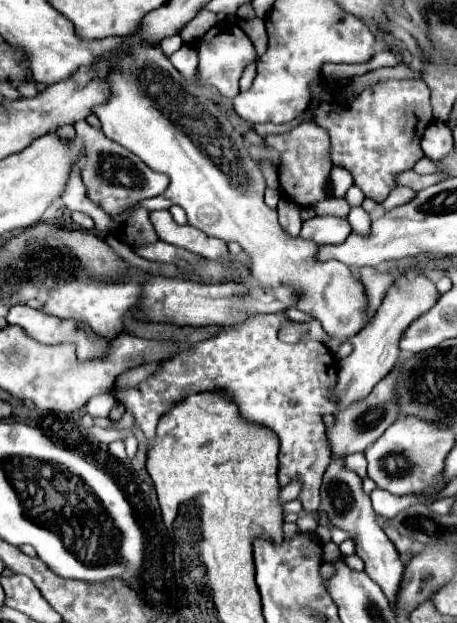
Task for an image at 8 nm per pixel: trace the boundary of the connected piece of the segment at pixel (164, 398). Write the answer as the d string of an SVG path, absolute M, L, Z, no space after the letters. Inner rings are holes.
M284 313L254 315L244 323L224 327L222 333L194 347L180 345L182 351L174 359L166 361L156 375L138 387L122 391L120 399L132 409L146 439L152 441L158 419L174 403L200 391L228 393L238 401L246 419L270 427L280 437L280 485L300 477L304 483L300 493L304 511L318 511L322 475L332 459L322 417L336 411L332 389L337 381L338 363L334 353L318 341L300 339L292 345L280 341L278 329L288 321Z

